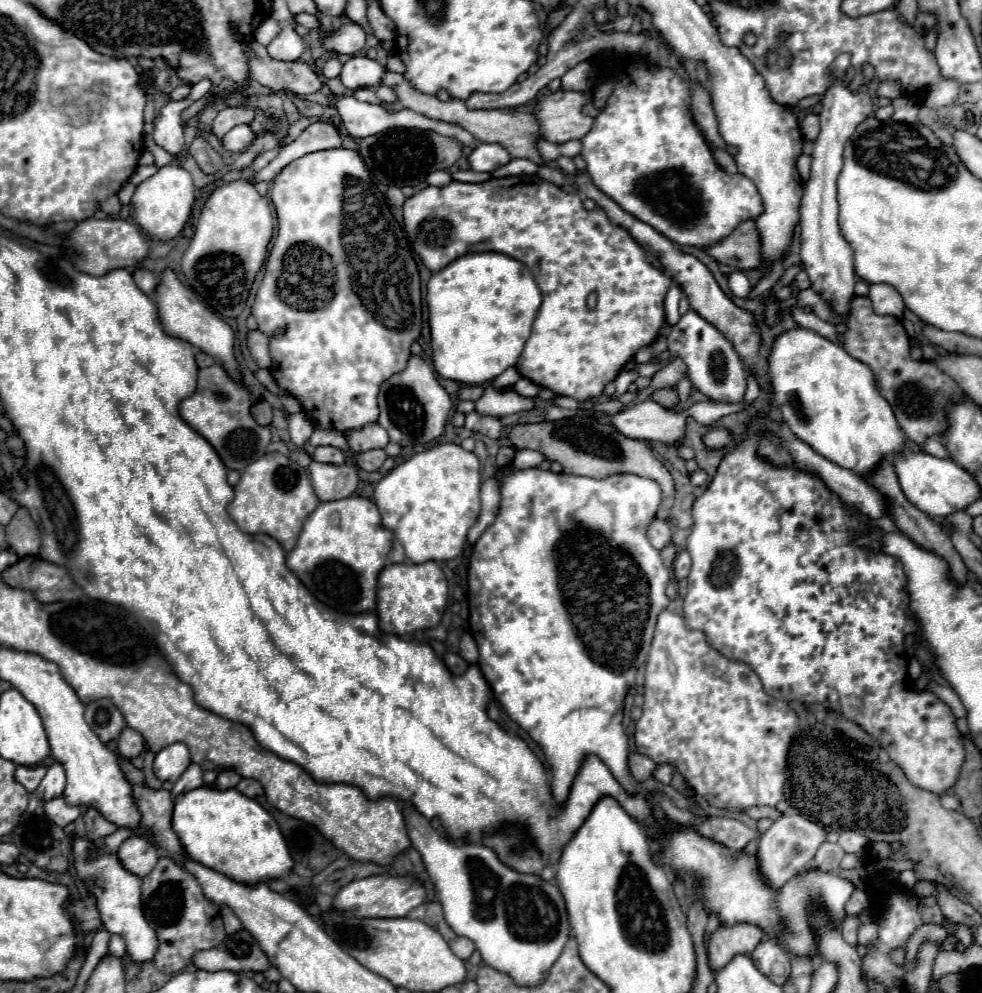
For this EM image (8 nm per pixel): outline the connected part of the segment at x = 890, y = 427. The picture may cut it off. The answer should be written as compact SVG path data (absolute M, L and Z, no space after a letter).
M796 327L780 333L772 343L768 369L782 421L828 461L860 475L880 455L892 457L892 451L904 447L904 433L896 427L892 407L880 395L872 369L816 331Z

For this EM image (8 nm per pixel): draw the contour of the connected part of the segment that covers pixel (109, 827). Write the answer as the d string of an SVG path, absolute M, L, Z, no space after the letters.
M94 807L86 809L84 823L86 823L86 835L90 839L102 839L102 837L106 837L106 835L110 835L110 833L114 833L118 829L114 823L104 819Z

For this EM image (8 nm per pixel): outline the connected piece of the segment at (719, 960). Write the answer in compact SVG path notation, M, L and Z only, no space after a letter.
M752 923L720 925L708 943L708 959L712 969L724 967L736 953L750 955L752 949L764 939L764 931Z

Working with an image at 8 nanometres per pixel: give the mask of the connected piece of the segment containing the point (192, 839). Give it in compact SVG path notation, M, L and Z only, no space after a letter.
M202 785L198 789L192 789L188 793L180 793L174 797L174 811L172 811L172 829L178 835L184 851L188 857L204 867L210 867L238 883L258 883L258 881L270 881L276 877L282 877L292 869L292 857L284 843L284 837L280 835L280 829L272 815L254 799L248 799L236 789L214 789L208 785Z

